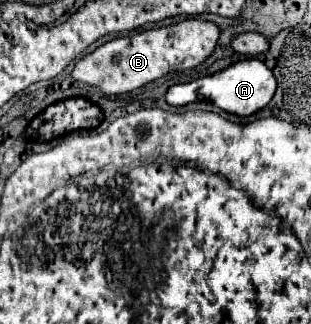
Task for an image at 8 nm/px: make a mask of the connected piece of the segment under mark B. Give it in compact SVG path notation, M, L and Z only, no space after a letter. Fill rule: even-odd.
M185 19L169 27L157 27L135 35L125 35L107 41L101 47L97 47L93 53L81 57L75 63L71 77L79 83L101 89L105 95L129 93L137 87L143 87L145 83L163 77L173 69L185 71L197 67L213 53L217 37L219 37L219 27L211 21L201 21L201 19Z

